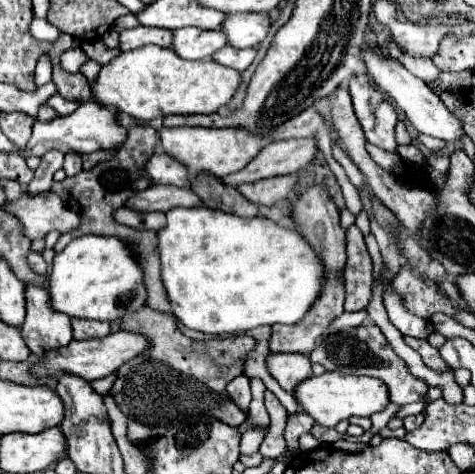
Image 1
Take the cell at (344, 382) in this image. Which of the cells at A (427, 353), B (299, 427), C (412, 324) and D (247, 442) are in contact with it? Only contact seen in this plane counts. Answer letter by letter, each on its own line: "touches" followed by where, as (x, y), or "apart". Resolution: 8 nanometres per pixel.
A: apart
B: touches (309, 414)
C: apart
D: apart

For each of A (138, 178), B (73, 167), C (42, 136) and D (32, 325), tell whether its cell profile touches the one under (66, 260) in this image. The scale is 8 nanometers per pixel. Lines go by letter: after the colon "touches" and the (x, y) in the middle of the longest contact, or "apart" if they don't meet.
A: touches (124, 241)
B: apart
C: apart
D: touches (52, 306)

